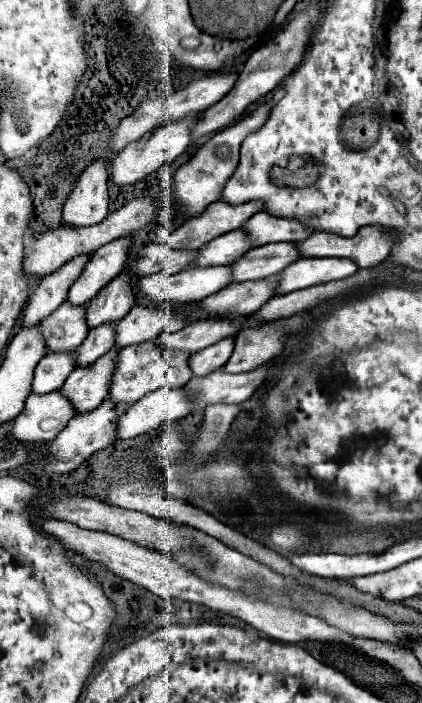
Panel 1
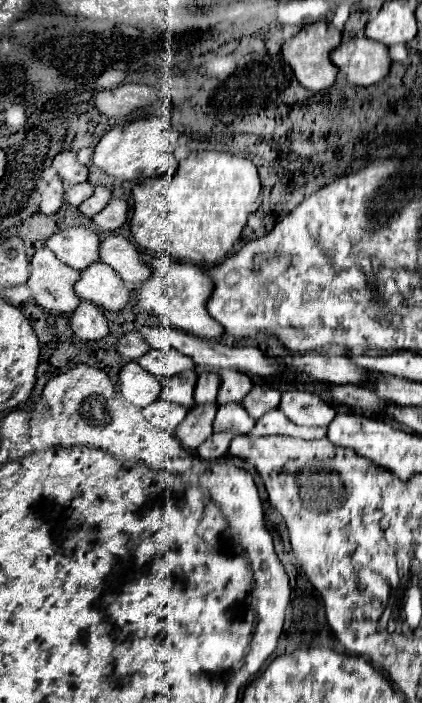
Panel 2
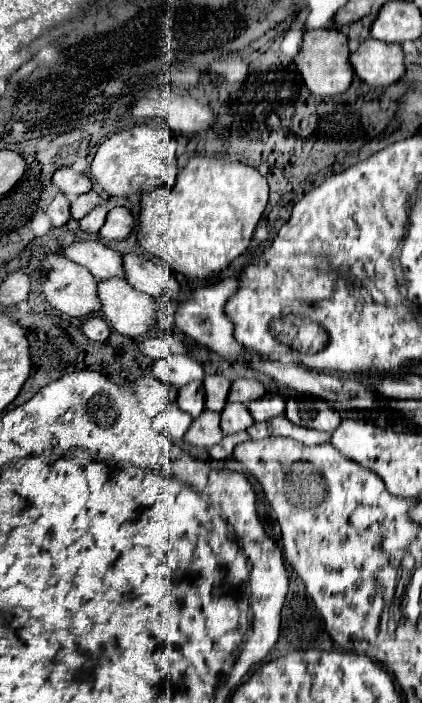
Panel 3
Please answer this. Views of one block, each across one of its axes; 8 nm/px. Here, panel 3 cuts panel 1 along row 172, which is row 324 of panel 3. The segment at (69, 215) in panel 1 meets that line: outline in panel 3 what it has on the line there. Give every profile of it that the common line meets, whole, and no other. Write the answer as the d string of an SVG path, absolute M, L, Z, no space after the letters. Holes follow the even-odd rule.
M88 318L82 324L82 332L86 338L90 338L94 342L106 342L110 336L110 328L102 318Z

